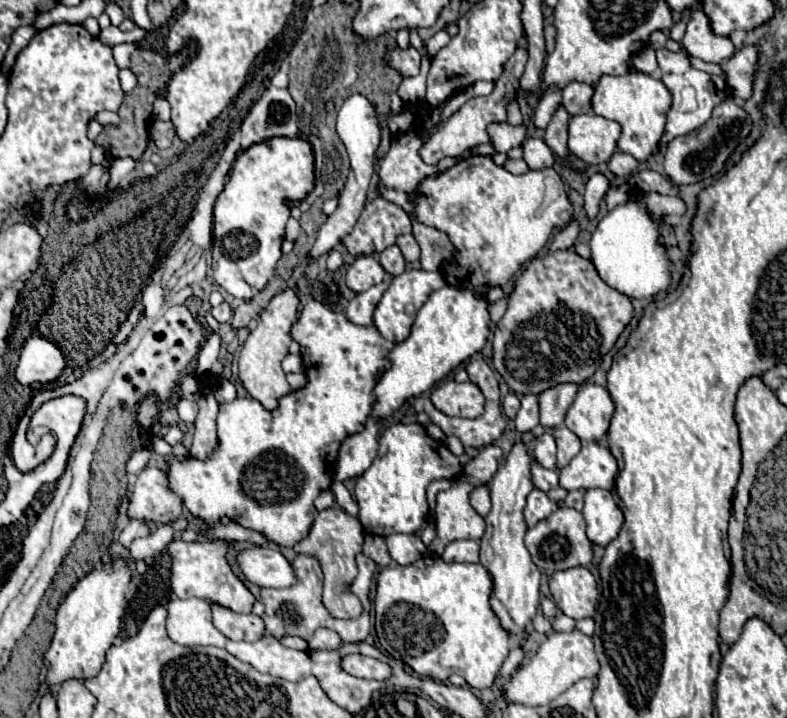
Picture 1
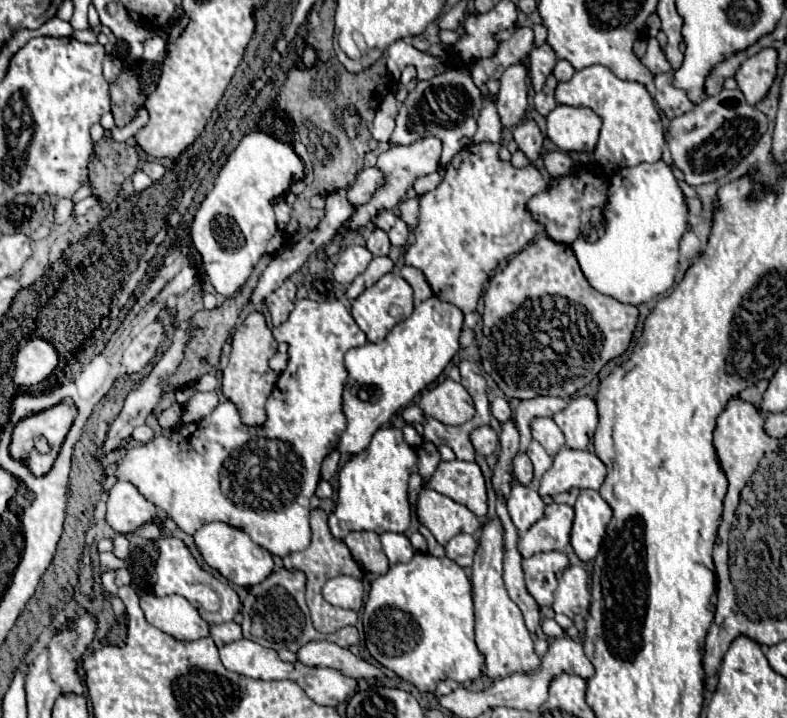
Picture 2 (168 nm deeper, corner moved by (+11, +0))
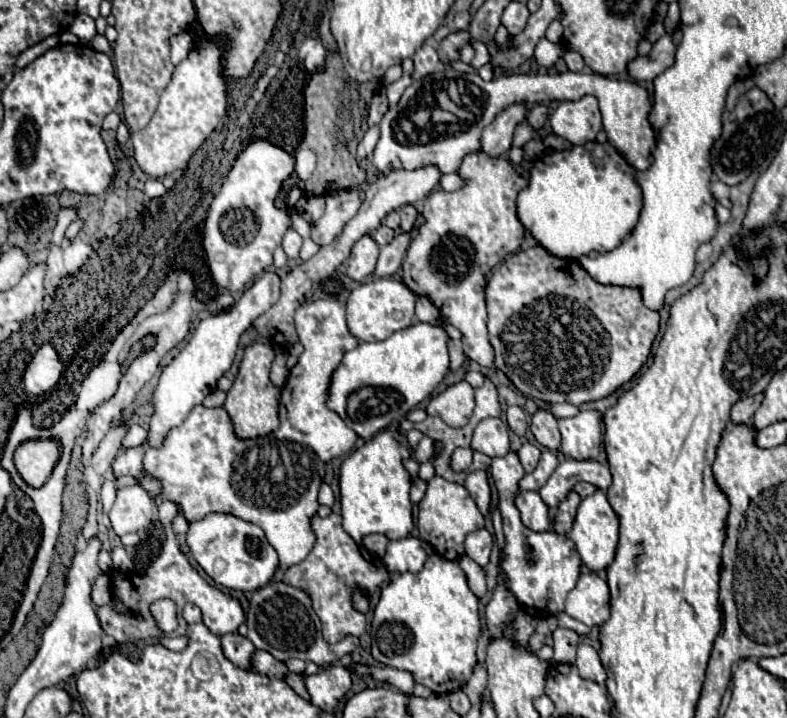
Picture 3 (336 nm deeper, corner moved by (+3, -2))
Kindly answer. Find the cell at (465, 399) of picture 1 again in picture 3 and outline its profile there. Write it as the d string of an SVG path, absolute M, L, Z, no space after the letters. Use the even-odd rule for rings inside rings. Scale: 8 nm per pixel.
M459 381L433 397L427 405L427 413L441 417L449 427L463 427L475 409L473 387L467 381Z

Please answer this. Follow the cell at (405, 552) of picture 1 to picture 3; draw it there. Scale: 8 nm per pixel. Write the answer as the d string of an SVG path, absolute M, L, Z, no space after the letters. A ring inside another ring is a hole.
M411 535L397 539L397 541L389 541L387 553L383 557L387 569L393 573L405 573L405 571L417 573L417 571L421 571L425 559L427 559L423 545L425 543L421 539L411 537Z

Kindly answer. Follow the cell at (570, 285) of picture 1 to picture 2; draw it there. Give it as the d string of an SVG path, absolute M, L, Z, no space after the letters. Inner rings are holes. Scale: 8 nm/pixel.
M545 235L513 255L509 263L491 277L483 301L481 363L509 399L533 399L539 395L573 397L579 389L589 385L611 359L627 351L639 319L637 307L619 303L591 289L575 261L575 253L567 245L555 243Z

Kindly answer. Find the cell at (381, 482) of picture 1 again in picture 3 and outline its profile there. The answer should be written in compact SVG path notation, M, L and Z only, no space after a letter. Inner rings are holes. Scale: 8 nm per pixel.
M383 429L369 441L365 441L363 447L355 449L343 463L339 473L339 489L341 489L341 517L343 517L343 529L357 541L371 533L383 533L389 539L403 539L413 529L413 505L409 501L409 473L403 467L403 459L411 457L411 445L407 437L399 431Z

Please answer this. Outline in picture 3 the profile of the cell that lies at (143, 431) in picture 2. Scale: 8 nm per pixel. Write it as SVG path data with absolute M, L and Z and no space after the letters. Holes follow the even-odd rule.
M133 423L133 425L129 427L125 439L123 439L123 447L125 447L125 449L129 449L129 447L139 447L139 445L143 445L145 441L147 441L147 431L145 431L141 425Z

